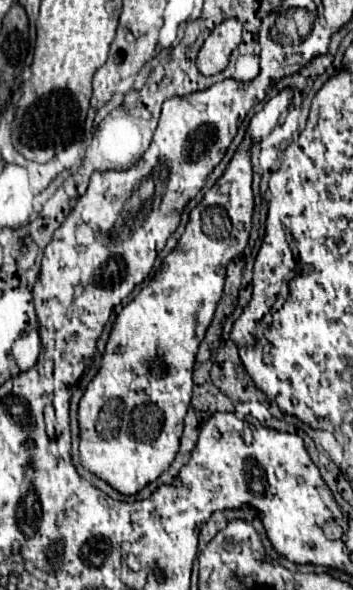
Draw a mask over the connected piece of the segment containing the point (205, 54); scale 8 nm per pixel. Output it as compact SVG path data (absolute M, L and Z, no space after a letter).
M235 18L223 20L199 50L197 56L199 72L203 76L213 76L223 72L229 64L231 52L239 44L241 44L241 22Z

